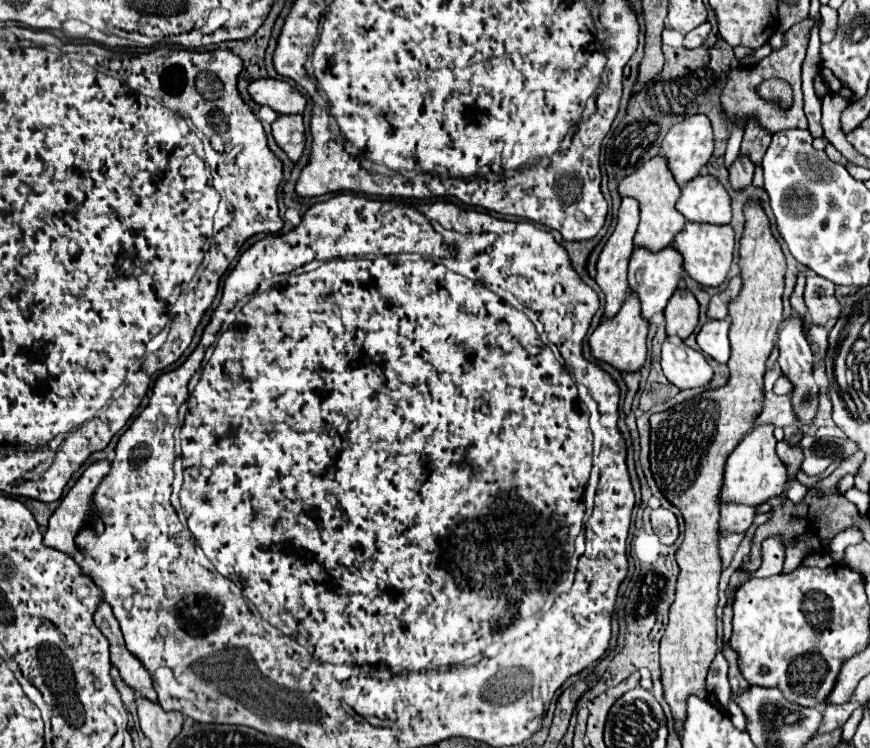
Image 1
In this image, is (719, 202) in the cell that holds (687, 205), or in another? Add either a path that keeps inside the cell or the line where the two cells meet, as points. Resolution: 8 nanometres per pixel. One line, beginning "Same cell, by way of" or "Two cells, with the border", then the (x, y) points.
Same cell, by way of (708, 194)

